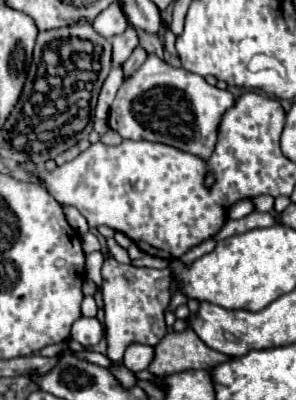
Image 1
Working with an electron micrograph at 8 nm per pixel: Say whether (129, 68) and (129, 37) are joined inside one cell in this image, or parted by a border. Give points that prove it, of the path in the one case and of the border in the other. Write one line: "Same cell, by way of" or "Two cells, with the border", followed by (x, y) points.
Two cells, with the border (123, 65), (124, 62), (126, 62), (126, 60), (128, 60), (128, 58), (132, 55), (132, 52), (139, 46)

